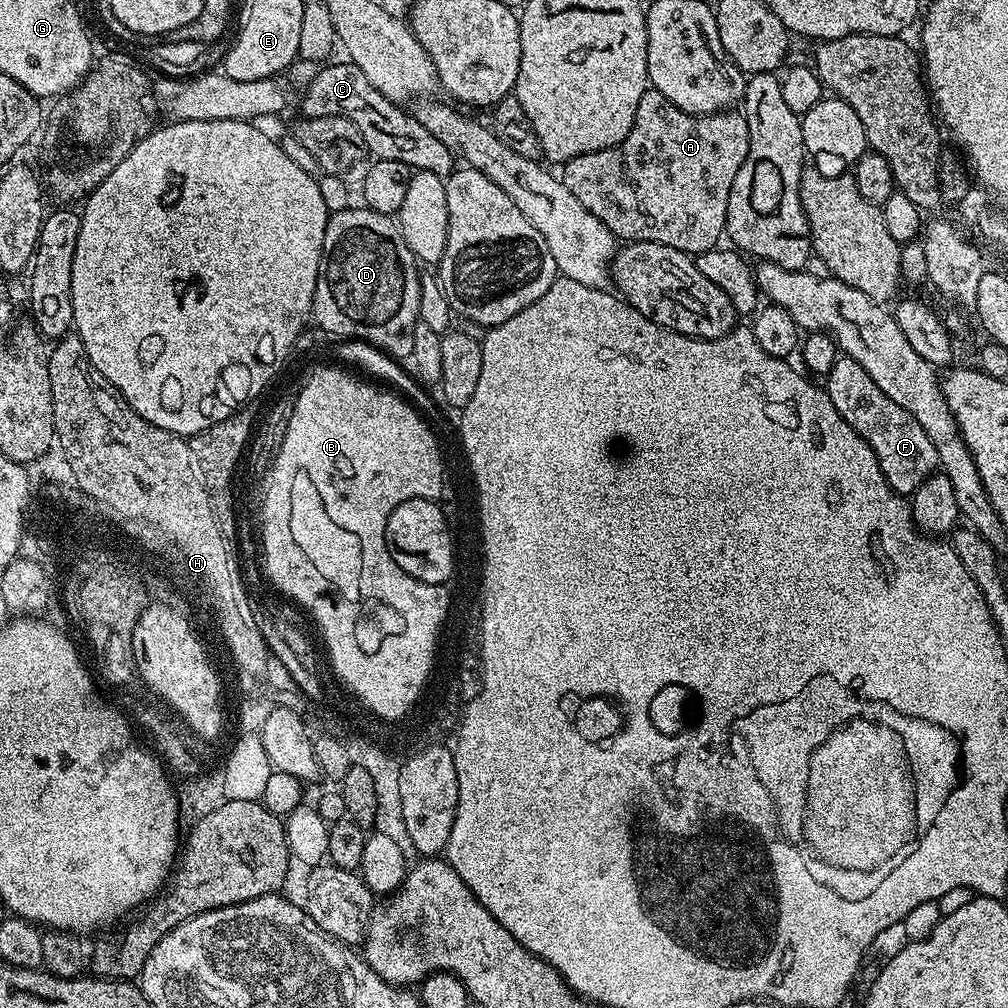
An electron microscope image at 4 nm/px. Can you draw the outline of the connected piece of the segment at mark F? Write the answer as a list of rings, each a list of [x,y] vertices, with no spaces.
[[[837,355],[834,366],[826,377],[826,391],[830,402],[834,402],[834,410],[846,418],[846,422],[866,441],[870,450],[878,458],[878,466],[886,478],[886,482],[894,491],[910,494],[924,479],[940,467],[938,450],[934,450],[934,442],[918,426],[918,418],[914,418],[898,402],[886,398],[874,378],[854,362],[854,358]]]

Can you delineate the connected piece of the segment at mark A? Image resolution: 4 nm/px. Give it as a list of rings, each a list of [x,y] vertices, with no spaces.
[[[649,87],[648,91],[642,94],[642,102],[638,102],[638,114],[634,118],[634,126],[630,130],[630,134],[626,134],[624,141],[613,148],[582,154],[578,158],[568,161],[563,165],[562,179],[570,190],[570,194],[574,194],[574,198],[578,198],[578,202],[582,202],[582,206],[586,206],[586,210],[590,210],[590,214],[594,214],[594,218],[598,218],[598,222],[602,222],[602,226],[606,226],[606,230],[610,230],[617,241],[661,243],[663,246],[672,246],[676,250],[687,252],[689,256],[695,258],[700,253],[709,252],[711,248],[717,247],[721,243],[728,222],[730,186],[734,186],[734,178],[738,174],[738,170],[742,170],[742,162],[746,162],[746,154],[749,150],[750,134],[743,111],[725,110],[712,112],[708,116],[692,116],[688,112],[678,110],[678,106],[674,106],[674,102],[667,100],[656,88]]]

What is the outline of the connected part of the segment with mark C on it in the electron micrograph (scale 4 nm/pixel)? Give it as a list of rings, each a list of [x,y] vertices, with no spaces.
[[[348,60],[332,63],[319,67],[322,69],[315,74],[304,94],[300,108],[302,110],[301,115],[305,119],[310,117],[344,117],[358,128],[359,133],[363,136],[364,147],[371,157],[402,162],[410,169],[432,172],[443,178],[452,175],[456,168],[455,156],[447,146],[434,137],[434,134],[430,133],[430,130],[426,129],[426,126],[422,126],[418,122],[415,115],[409,111],[408,113],[404,112],[405,109],[401,105],[393,103],[380,91],[375,90],[366,74],[363,74],[356,64]]]

